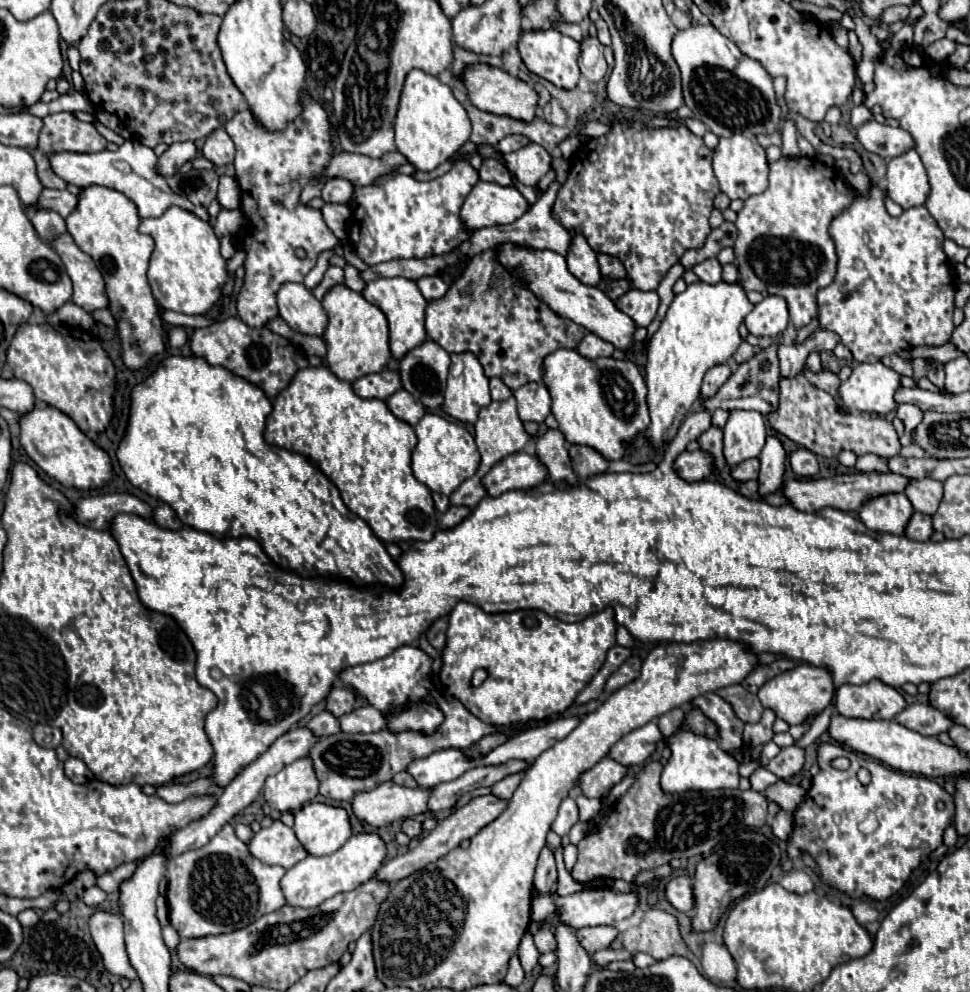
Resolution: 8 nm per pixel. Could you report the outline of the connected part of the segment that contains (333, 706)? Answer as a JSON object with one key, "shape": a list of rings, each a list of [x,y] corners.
{"shape":[[[336,680],[336,682],[332,684],[328,696],[326,696],[326,706],[324,706],[324,710],[326,710],[326,712],[332,712],[336,718],[340,718],[340,716],[352,712],[352,708],[354,708],[354,692],[348,690],[348,688],[344,688],[344,686]]]}

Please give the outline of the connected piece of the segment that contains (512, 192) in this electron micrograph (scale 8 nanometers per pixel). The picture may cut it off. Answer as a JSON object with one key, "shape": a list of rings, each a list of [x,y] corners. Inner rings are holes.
{"shape":[[[478,182],[470,190],[460,210],[462,228],[472,232],[486,226],[516,222],[528,210],[526,198],[514,186]]]}

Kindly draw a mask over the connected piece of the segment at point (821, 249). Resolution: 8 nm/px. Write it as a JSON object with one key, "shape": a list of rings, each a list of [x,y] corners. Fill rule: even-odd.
{"shape":[[[780,158],[778,162],[772,162],[770,184],[766,192],[750,196],[736,218],[738,240],[734,244],[734,264],[738,262],[738,280],[744,290],[758,290],[764,296],[768,290],[768,294],[772,296],[782,296],[788,302],[790,322],[794,324],[794,328],[808,326],[810,320],[818,316],[816,292],[832,284],[836,276],[836,246],[828,236],[828,228],[832,220],[840,216],[840,212],[844,212],[848,204],[852,204],[852,200],[854,192],[848,186],[846,178],[838,170],[820,162],[818,158]]]}

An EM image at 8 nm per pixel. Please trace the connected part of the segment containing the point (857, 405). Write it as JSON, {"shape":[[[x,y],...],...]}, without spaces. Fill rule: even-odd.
{"shape":[[[882,362],[858,364],[852,376],[840,384],[840,408],[888,414],[898,408],[894,394],[900,386],[900,374]]]}

